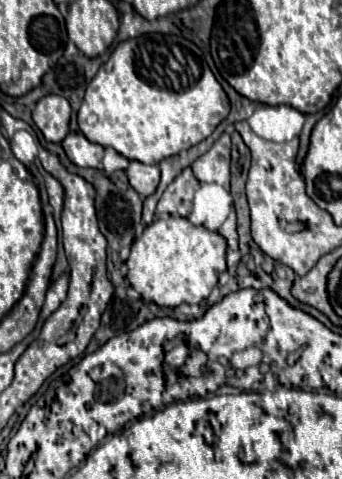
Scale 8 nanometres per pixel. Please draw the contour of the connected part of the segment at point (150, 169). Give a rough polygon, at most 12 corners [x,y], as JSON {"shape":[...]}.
{"shape":[[130,161],[130,185],[140,197],[156,191],[160,171],[156,165]]}

